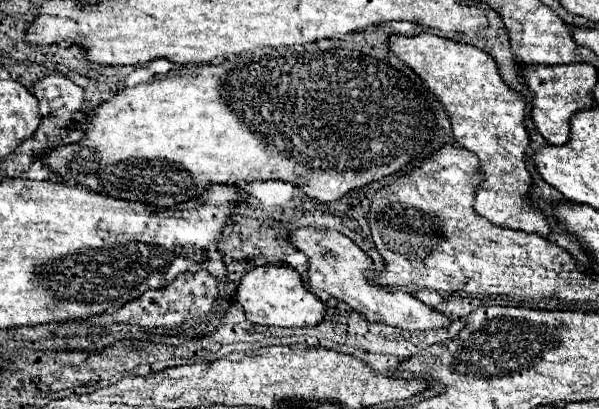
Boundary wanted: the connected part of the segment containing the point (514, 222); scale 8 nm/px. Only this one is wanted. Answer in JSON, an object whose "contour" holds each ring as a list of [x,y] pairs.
{"contour":[[[420,33],[414,37],[390,37],[390,49],[422,75],[424,85],[444,103],[452,121],[456,141],[478,155],[484,171],[484,183],[476,193],[474,209],[498,227],[508,227],[540,237],[550,235],[546,215],[532,203],[532,175],[526,169],[526,149],[530,133],[526,131],[526,99],[512,87],[504,85],[496,61],[474,45],[442,39],[434,33]]]}

